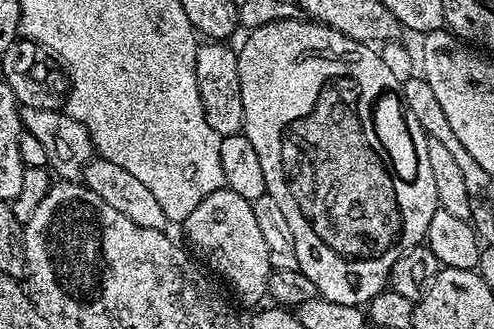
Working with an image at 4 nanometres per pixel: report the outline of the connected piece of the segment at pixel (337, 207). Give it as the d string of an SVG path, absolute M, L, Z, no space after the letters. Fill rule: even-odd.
M307 18L269 22L267 26L252 28L246 33L247 41L243 49L238 49L239 77L241 78L241 102L245 106L243 132L253 142L257 158L261 158L261 171L265 174L267 194L272 195L277 206L285 214L285 222L293 234L294 254L299 263L299 271L313 282L316 293L329 302L358 304L365 306L377 293L388 287L393 262L401 258L410 248L426 241L429 222L439 209L437 189L433 186L433 173L429 171L429 150L422 143L415 141L411 133L412 125L405 115L401 82L381 62L378 51L370 44L349 38L325 24L312 22Z

